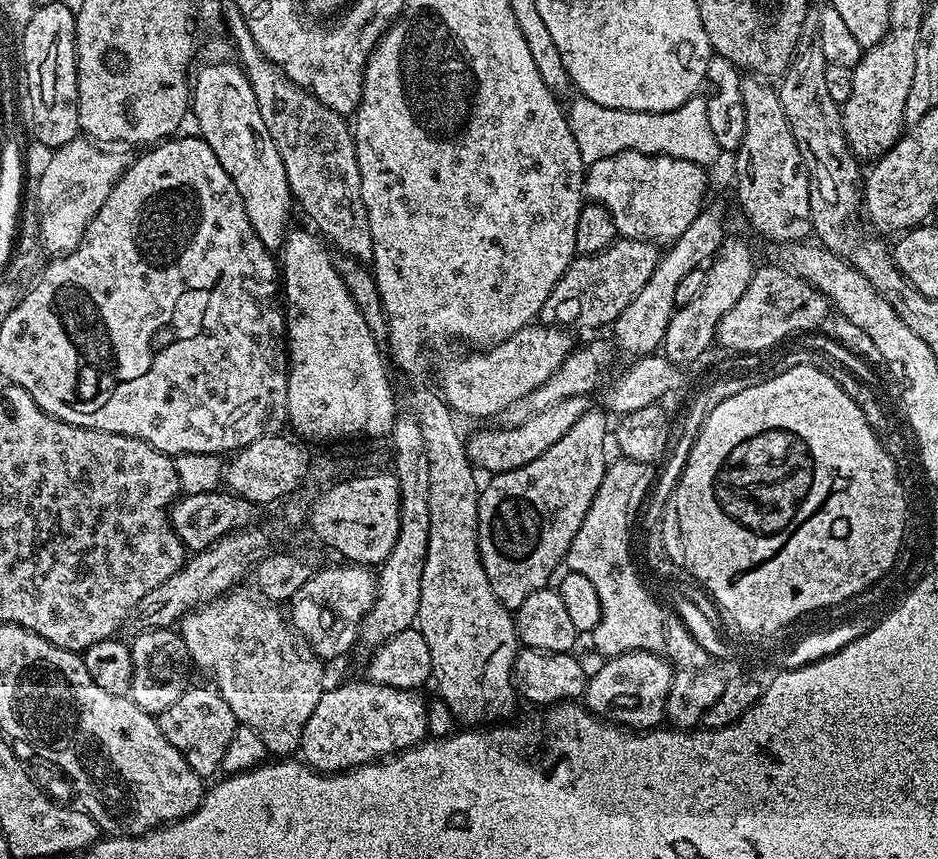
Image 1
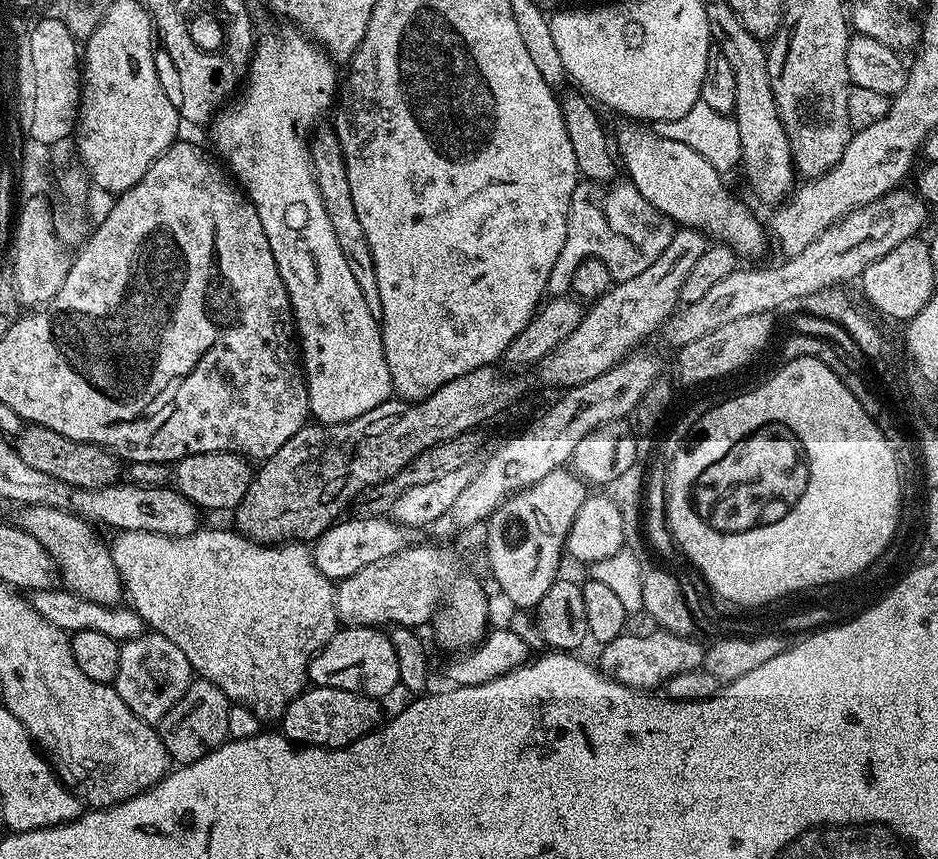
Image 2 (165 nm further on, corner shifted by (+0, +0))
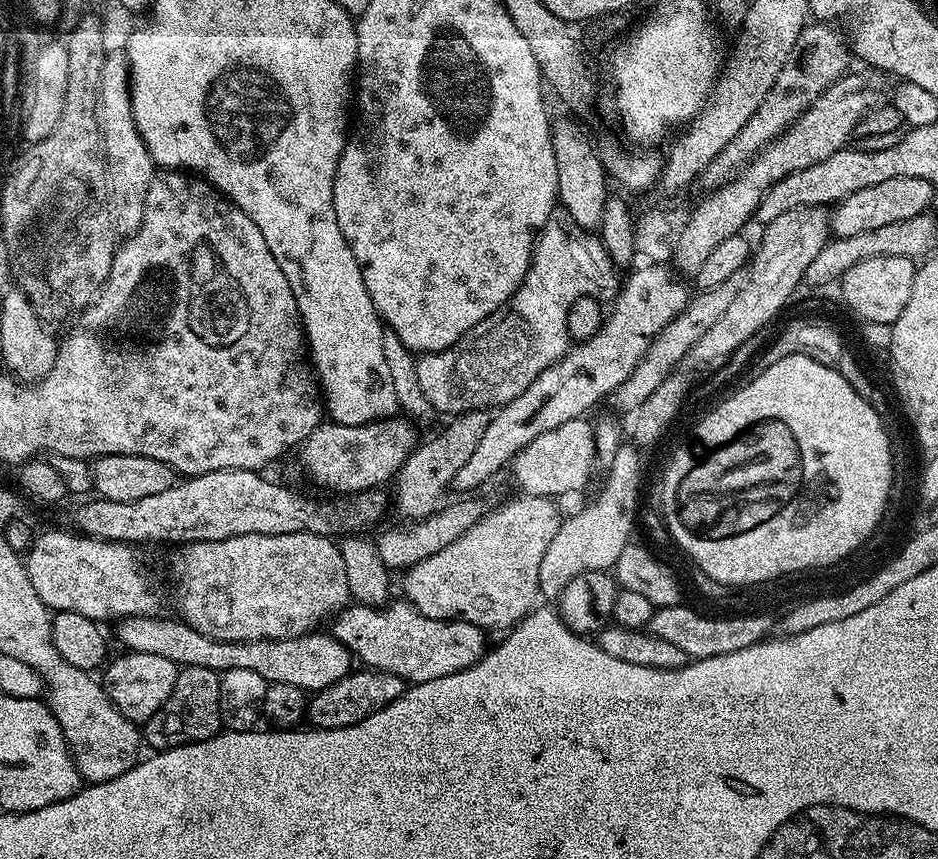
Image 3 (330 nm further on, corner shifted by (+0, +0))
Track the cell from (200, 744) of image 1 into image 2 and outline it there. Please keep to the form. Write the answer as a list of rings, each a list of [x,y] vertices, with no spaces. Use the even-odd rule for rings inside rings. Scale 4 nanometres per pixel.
[[[193,679],[191,686],[166,710],[166,714],[158,722],[158,731],[162,738],[162,746],[166,746],[169,757],[177,765],[193,764],[198,758],[206,758],[215,748],[221,748],[229,739],[228,727],[230,701],[226,693],[209,680]]]

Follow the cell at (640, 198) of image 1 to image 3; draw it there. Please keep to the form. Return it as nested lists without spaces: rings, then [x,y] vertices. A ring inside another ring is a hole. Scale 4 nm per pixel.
[[[563,210],[553,212],[540,232],[538,243],[532,250],[532,261],[528,267],[522,286],[504,307],[487,316],[478,326],[474,326],[454,346],[444,352],[430,352],[415,361],[418,382],[424,396],[432,403],[437,413],[463,414],[473,410],[491,409],[491,404],[509,404],[530,382],[534,382],[542,370],[546,370],[555,360],[561,360],[570,347],[566,322],[570,306],[578,298],[589,296],[601,302],[612,302],[622,287],[621,277],[616,277],[617,265],[612,263],[599,235],[575,227]]]

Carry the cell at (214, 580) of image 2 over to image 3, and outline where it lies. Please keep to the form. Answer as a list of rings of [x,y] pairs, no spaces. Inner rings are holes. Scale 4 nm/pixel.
[[[295,532],[294,534],[242,534],[234,538],[222,538],[214,542],[194,542],[181,544],[169,562],[172,571],[172,600],[176,603],[175,615],[194,630],[206,634],[215,640],[229,640],[230,642],[244,642],[245,640],[285,640],[295,636],[307,636],[309,632],[319,629],[324,619],[335,617],[349,603],[350,597],[346,580],[346,565],[340,553],[340,544],[335,539],[310,534],[309,532]]]

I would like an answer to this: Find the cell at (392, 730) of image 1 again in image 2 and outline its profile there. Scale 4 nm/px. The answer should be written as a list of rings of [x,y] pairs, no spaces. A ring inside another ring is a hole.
[[[305,687],[286,706],[284,716],[278,722],[279,731],[285,738],[300,746],[313,748],[345,748],[367,732],[379,728],[382,723],[379,699],[363,696],[341,688]]]

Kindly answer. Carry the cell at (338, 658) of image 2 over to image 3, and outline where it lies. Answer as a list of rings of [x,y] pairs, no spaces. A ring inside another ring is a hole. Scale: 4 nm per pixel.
[[[163,614],[126,616],[115,621],[114,628],[117,638],[125,644],[123,647],[127,651],[158,654],[162,658],[170,658],[170,662],[177,666],[202,666],[221,674],[230,670],[254,670],[254,674],[262,674],[269,684],[294,686],[306,694],[334,686],[334,682],[346,678],[354,668],[354,653],[324,630],[313,630],[307,636],[285,640],[230,642],[210,638],[179,618],[171,619],[167,620]]]

